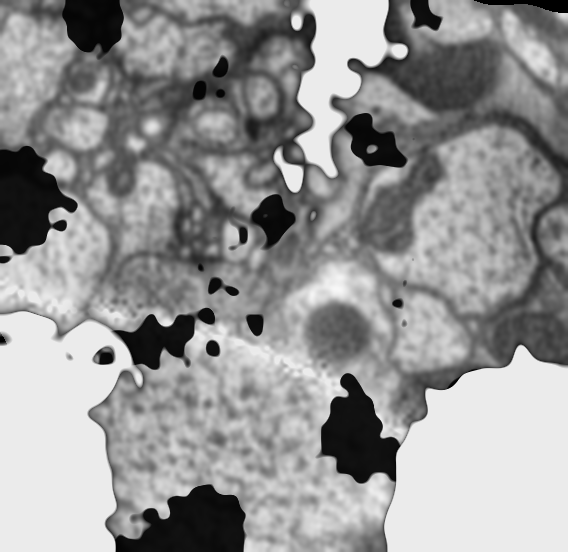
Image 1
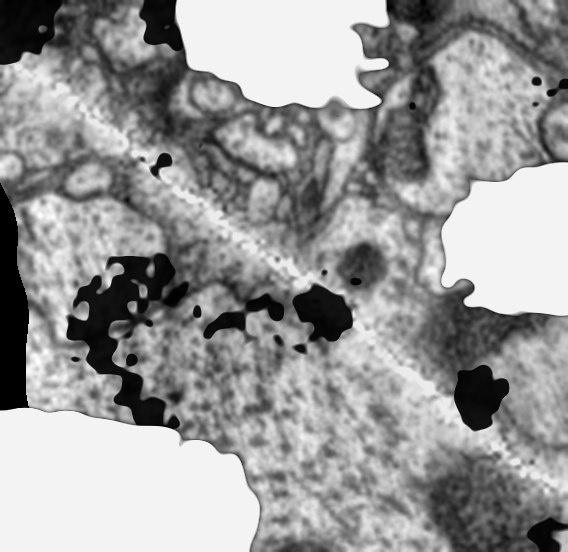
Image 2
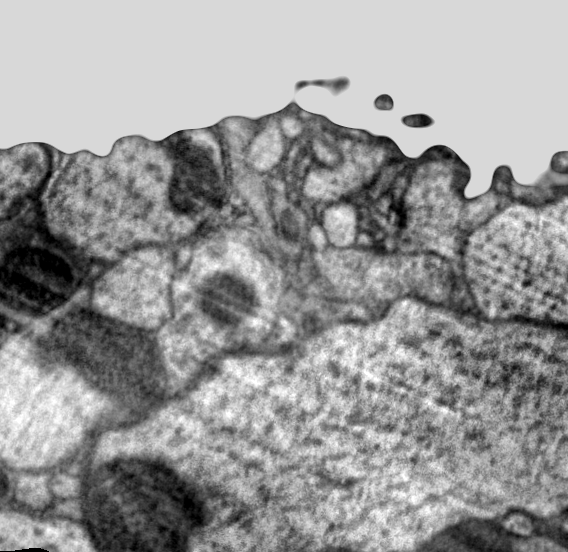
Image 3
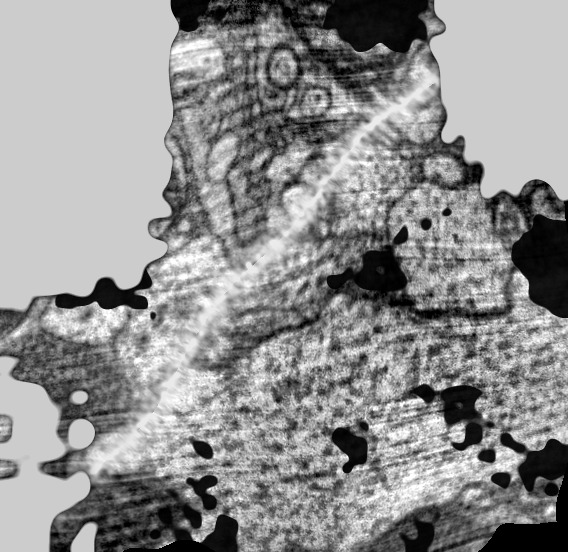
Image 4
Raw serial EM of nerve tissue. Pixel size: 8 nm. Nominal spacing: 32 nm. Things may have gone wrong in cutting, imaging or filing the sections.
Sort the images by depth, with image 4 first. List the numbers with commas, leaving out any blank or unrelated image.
4, 2, 3, 1

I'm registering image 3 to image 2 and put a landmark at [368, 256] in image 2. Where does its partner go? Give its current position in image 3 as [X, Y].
[222, 289]

